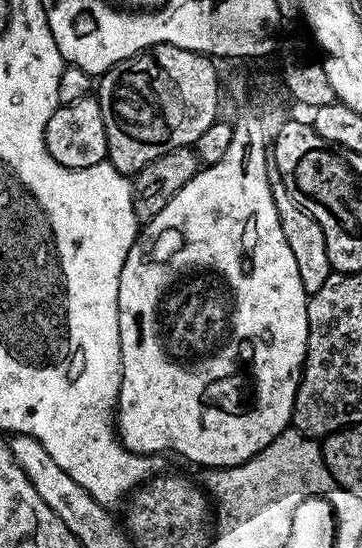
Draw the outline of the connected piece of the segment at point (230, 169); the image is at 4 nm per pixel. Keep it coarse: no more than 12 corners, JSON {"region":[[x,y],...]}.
{"region":[[233,143],[118,279],[118,436],[229,469],[289,428],[308,298]]}

